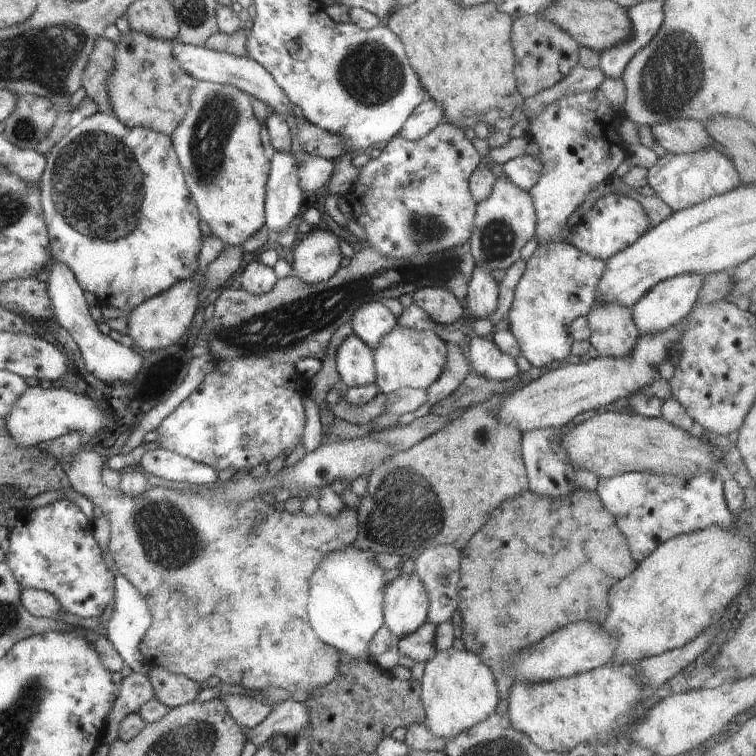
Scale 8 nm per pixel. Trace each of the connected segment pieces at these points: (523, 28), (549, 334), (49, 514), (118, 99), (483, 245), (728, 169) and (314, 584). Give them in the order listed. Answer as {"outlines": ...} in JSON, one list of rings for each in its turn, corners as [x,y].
{"outlines":[[[[522,15],[514,18],[510,44],[512,44],[512,50],[514,50],[516,86],[524,99],[554,86],[572,70],[572,66],[578,65],[578,50],[580,47],[578,42],[568,32],[542,15]]],[[[548,242],[545,245],[534,244],[534,253],[529,260],[526,261],[526,266],[523,272],[522,278],[519,280],[517,287],[515,288],[515,301],[509,312],[509,329],[518,341],[520,352],[522,356],[526,357],[526,360],[532,364],[532,366],[540,367],[545,370],[553,365],[560,364],[570,354],[570,348],[574,340],[571,338],[570,325],[573,320],[578,317],[586,317],[593,307],[596,301],[597,286],[599,285],[600,279],[606,270],[606,261],[598,257],[593,257],[591,254],[581,251],[577,246],[568,243],[555,243]]],[[[60,499],[32,510],[19,510],[16,525],[9,532],[9,542],[6,562],[21,588],[45,590],[56,598],[62,610],[68,610],[80,618],[100,617],[112,602],[115,593],[114,574],[108,569],[102,551],[92,535],[92,525],[74,502]]],[[[128,32],[117,43],[116,62],[108,78],[112,114],[128,128],[149,128],[170,136],[188,110],[192,87],[198,84],[172,56],[176,40],[152,38],[144,32]]],[[[506,175],[495,179],[490,196],[479,202],[475,210],[475,225],[469,239],[470,254],[476,267],[508,270],[518,259],[520,250],[535,240],[537,216],[529,191],[515,185]]],[[[708,145],[688,154],[667,153],[659,157],[656,164],[647,169],[647,184],[662,202],[666,202],[676,212],[728,192],[739,187],[742,182],[732,160],[714,145]]],[[[348,544],[326,554],[310,578],[308,620],[318,639],[340,656],[354,658],[354,662],[369,658],[369,645],[384,625],[382,600],[387,588],[384,574],[386,571],[378,566],[374,552]]]]}

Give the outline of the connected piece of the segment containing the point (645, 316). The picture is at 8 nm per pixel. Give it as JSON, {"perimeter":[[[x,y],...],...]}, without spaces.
{"perimeter":[[[698,273],[681,274],[667,278],[651,288],[636,304],[631,306],[633,319],[640,333],[653,335],[686,319],[696,303],[705,278],[706,276]]]}

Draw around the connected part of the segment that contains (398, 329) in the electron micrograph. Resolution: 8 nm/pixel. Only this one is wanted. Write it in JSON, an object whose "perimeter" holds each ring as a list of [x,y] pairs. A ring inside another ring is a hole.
{"perimeter":[[[396,325],[373,350],[376,371],[375,383],[380,392],[390,394],[398,389],[427,389],[443,373],[447,361],[447,342],[435,331],[412,330],[410,327]]]}

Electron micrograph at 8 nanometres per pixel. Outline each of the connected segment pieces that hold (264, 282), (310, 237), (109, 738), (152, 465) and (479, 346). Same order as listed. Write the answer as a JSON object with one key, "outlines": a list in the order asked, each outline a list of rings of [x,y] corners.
{"outlines":[[[[248,258],[238,276],[241,288],[255,295],[266,294],[277,281],[273,268],[252,258]]],[[[323,224],[299,237],[293,252],[292,274],[310,284],[327,281],[342,264],[339,238]]],[[[132,672],[118,684],[117,697],[105,720],[103,744],[117,740],[119,724],[125,716],[138,713],[140,707],[154,698],[155,692],[148,675]]],[[[150,446],[143,454],[140,465],[146,472],[168,481],[204,485],[214,483],[218,478],[214,468],[160,447]]],[[[474,335],[467,343],[471,368],[481,377],[504,382],[520,374],[515,359],[502,352],[491,338]]]]}

